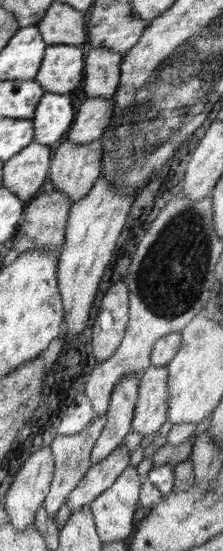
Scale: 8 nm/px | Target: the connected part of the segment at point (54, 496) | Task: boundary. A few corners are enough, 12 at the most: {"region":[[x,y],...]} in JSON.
{"region":[[105,418],[49,444],[55,469],[43,507],[53,519],[90,468]]}

